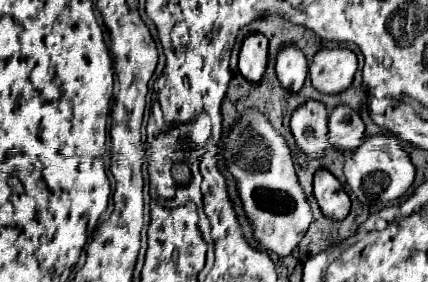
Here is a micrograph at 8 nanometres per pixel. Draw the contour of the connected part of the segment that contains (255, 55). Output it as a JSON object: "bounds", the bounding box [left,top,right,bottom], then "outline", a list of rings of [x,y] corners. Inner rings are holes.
{"bounds":[240,32,268,82],"outline":[[[258,32],[248,34],[240,48],[240,72],[250,82],[258,82],[264,76],[266,62],[268,62],[268,38]]]}

